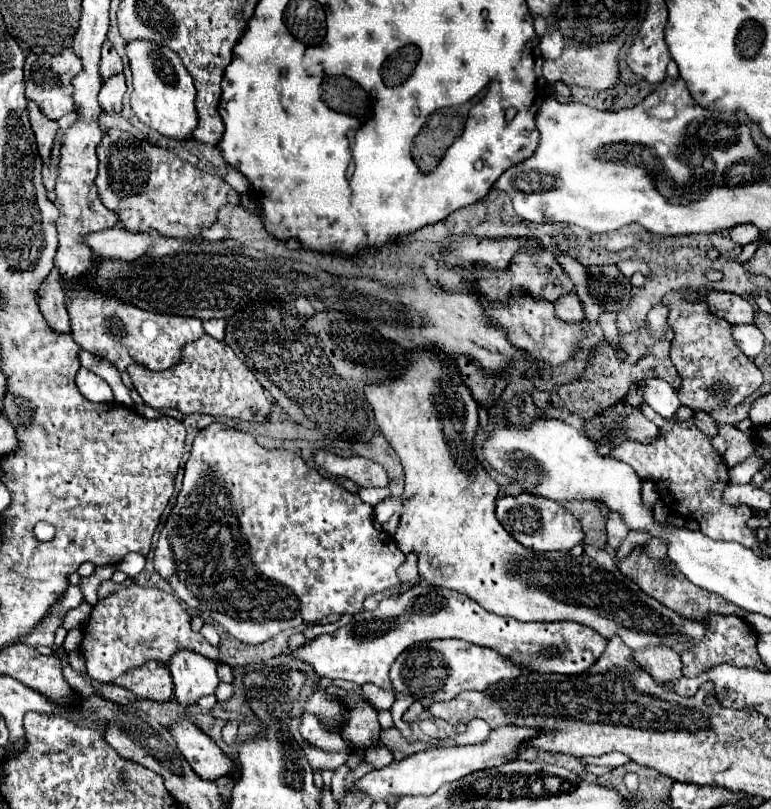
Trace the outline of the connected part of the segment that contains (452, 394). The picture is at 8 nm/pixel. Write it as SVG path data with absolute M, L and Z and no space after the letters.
M418 348L418 350L406 350L408 352L408 370L404 374L400 374L400 378L392 378L392 382L382 382L380 386L366 386L364 388L364 394L368 398L368 402L372 404L374 408L374 416L376 416L376 424L380 428L380 432L388 438L388 442L392 444L392 448L396 450L396 454L400 456L400 462L404 466L404 472L406 472L406 490L404 490L404 496L400 500L384 500L380 502L378 506L374 506L374 516L380 524L384 524L394 512L400 512L402 520L400 520L400 526L398 530L394 532L394 540L396 544L400 546L400 550L404 554L408 552L414 552L418 554L418 570L420 570L420 576L434 584L434 586L440 586L440 588L448 588L448 590L456 590L456 592L462 592L466 594L468 598L472 598L474 602L478 602L480 606L484 606L488 612L494 612L494 614L500 614L500 616L510 616L510 618L516 618L520 622L558 622L558 620L572 620L572 622L580 622L584 626L590 626L594 628L596 632L600 632L604 638L612 638L612 636L620 636L624 640L624 644L632 650L642 650L646 646L668 646L672 650L676 650L678 654L682 654L682 650L690 650L694 644L700 642L700 638L704 636L704 624L700 622L694 622L694 620L682 620L674 610L666 608L664 604L660 604L658 600L654 600L652 596L644 594L628 576L620 574L620 570L616 568L616 562L614 562L614 556L608 554L606 550L600 550L600 548L594 548L594 546L588 546L588 544L578 544L574 546L572 550L568 552L534 552L534 550L528 550L524 546L520 546L506 530L504 526L500 526L498 518L496 518L496 498L500 496L498 492L498 484L490 478L490 474L482 468L482 464L476 460L474 456L474 450L472 450L472 442L474 442L474 436L476 436L476 426L478 426L478 404L474 402L472 398L472 392L468 390L468 386L464 384L464 380L460 378L456 366L452 364L452 360L448 356L444 356L444 360L440 358L440 354L436 354L434 350L430 348Z

